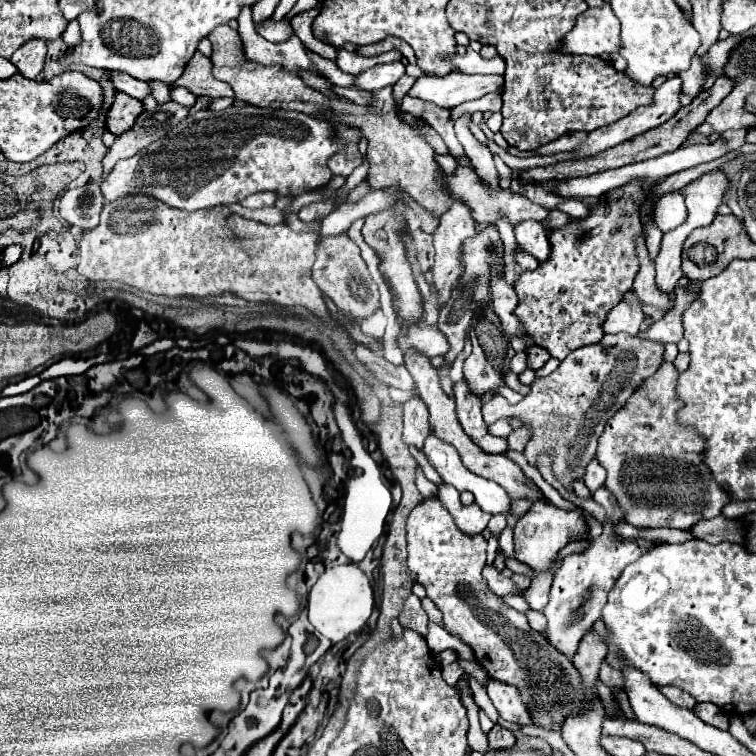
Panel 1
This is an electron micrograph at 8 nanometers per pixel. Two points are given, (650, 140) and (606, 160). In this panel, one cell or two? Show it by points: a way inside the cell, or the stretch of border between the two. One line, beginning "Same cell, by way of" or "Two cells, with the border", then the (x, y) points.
Same cell, by way of (628, 152)

